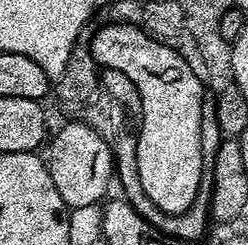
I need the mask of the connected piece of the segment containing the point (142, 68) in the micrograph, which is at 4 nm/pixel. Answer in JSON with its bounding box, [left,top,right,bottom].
[90,23,206,216]

